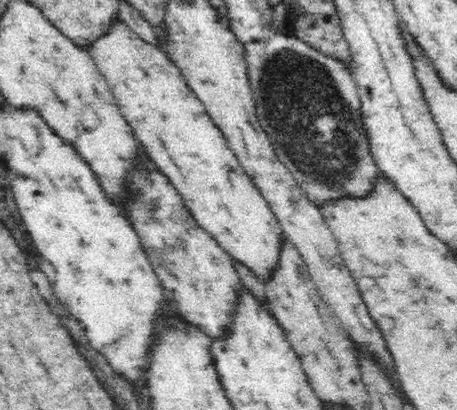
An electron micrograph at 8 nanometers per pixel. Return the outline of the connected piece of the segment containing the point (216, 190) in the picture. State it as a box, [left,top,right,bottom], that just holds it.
[88,20,281,278]

